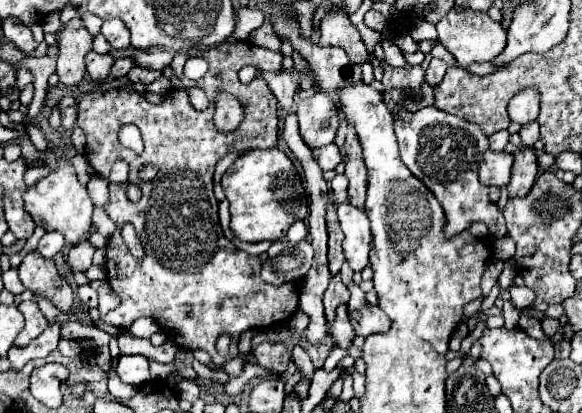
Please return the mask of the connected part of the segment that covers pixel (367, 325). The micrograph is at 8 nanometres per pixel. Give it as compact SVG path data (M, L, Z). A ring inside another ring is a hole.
M349 283L349 291L351 291L351 299L347 303L347 313L349 313L349 321L355 329L357 335L373 335L373 333L383 333L389 329L389 319L387 315L379 309L379 305L371 305L365 301L365 293L361 291L361 287L357 283Z

